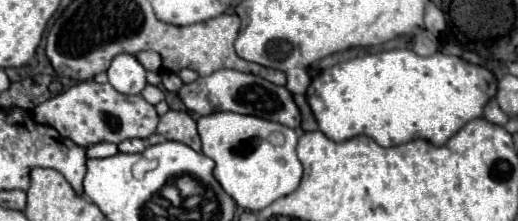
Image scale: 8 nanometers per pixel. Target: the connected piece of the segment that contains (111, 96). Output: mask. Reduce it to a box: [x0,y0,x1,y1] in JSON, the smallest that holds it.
[32,81,158,147]

